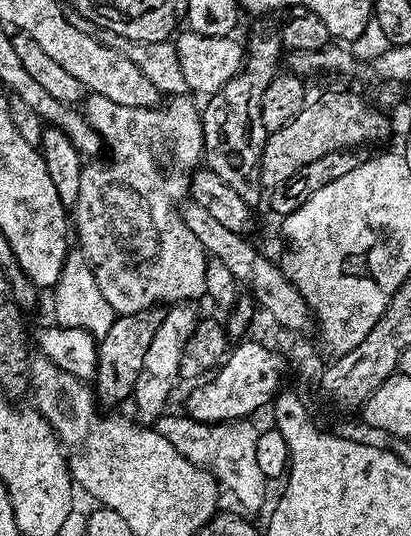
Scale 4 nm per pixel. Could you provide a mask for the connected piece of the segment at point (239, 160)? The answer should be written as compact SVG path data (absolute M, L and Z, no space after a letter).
M261 19L249 33L244 68L234 75L222 89L212 94L201 109L203 127L204 168L210 169L219 179L235 191L245 201L256 203L262 200L263 186L260 176L261 152L265 146L267 130L263 123L263 91L269 86L269 80L277 76L279 66L273 60L277 52L282 52L281 30L276 24L268 25Z

